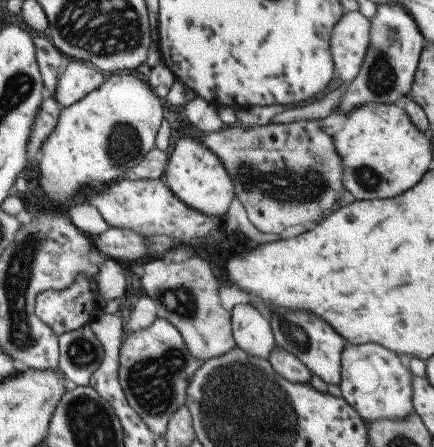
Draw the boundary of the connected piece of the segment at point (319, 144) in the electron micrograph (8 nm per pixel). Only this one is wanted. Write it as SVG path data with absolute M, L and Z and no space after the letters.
M298 121L295 123L274 123L259 127L246 127L236 123L218 132L209 133L200 140L210 147L226 165L231 178L237 184L237 197L242 202L249 220L261 232L282 234L292 226L304 226L318 222L324 210L336 208L334 192L343 191L341 159L332 146L330 136L320 128L320 121Z

